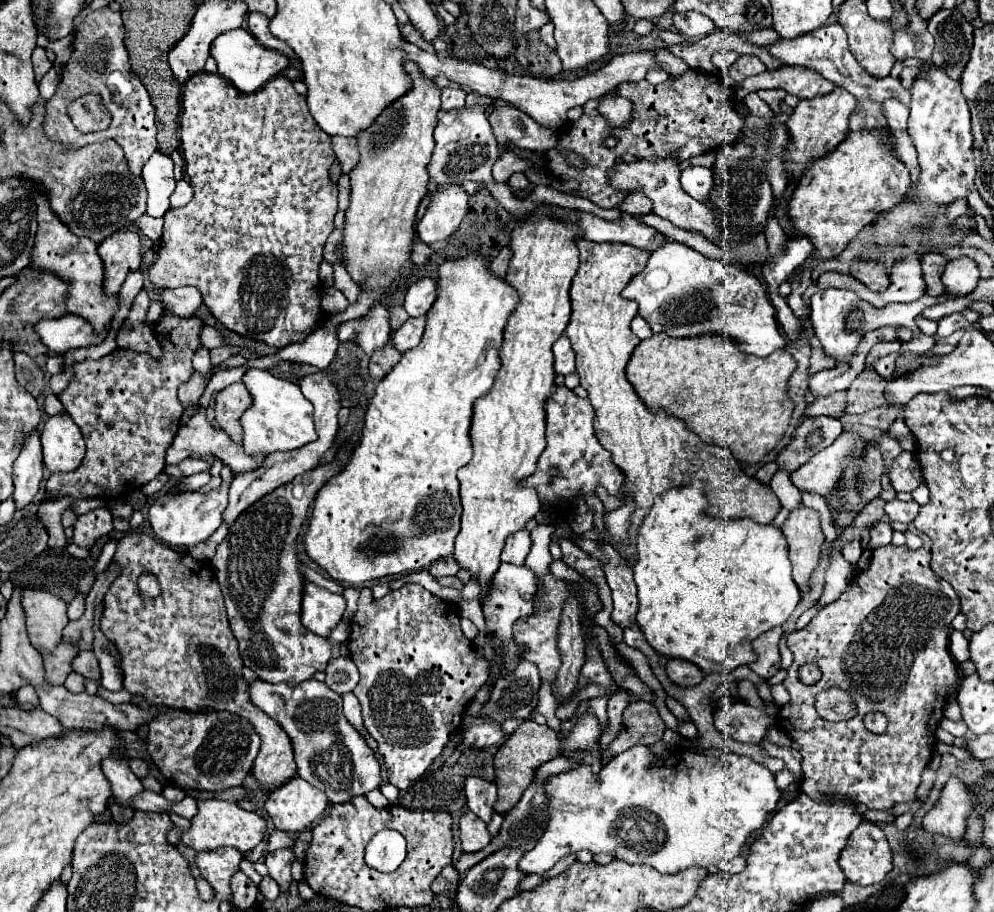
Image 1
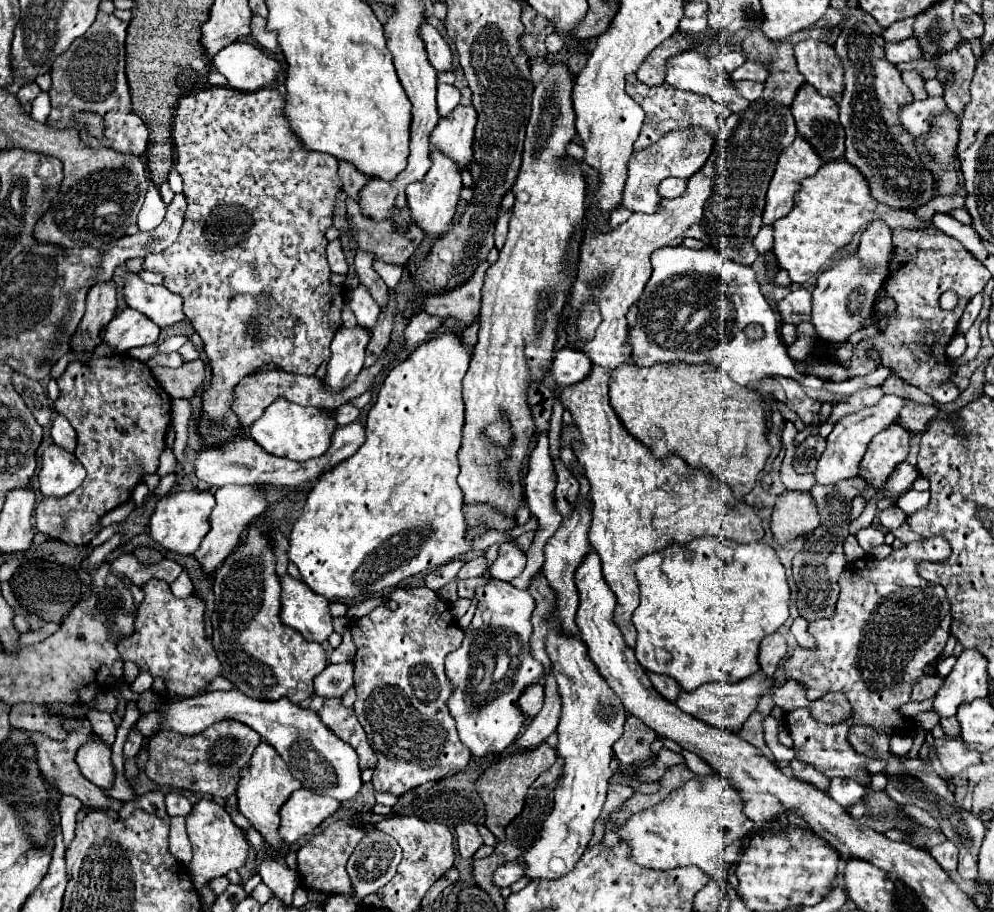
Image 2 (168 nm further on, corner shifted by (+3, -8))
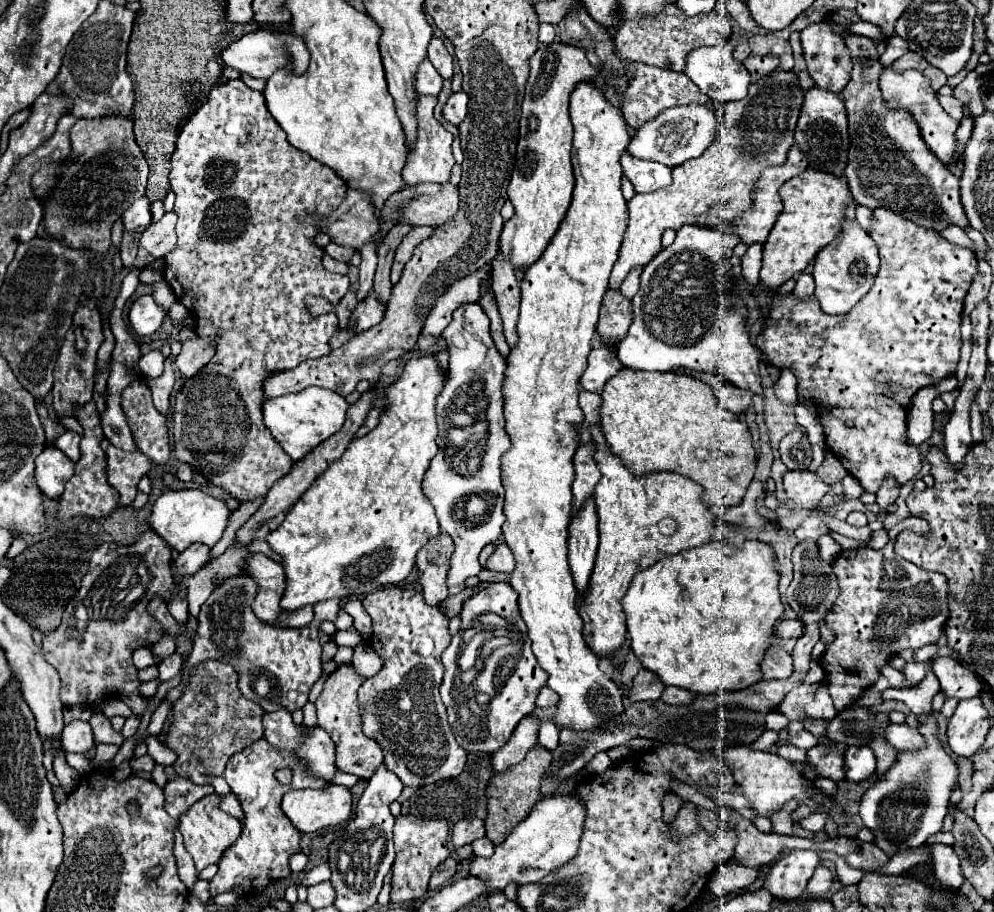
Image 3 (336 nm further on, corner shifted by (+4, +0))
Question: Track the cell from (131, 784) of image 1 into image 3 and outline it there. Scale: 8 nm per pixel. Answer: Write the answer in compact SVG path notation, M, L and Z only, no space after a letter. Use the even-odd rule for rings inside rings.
M72 721L62 731L62 749L66 753L80 753L84 755L88 749L96 747L94 733L90 723L86 721Z

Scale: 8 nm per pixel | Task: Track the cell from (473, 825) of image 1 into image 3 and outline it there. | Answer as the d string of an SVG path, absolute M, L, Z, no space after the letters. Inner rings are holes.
M462 819L452 829L452 843L456 847L462 847L462 845L470 845L474 839L484 835L486 835L486 827L482 819Z

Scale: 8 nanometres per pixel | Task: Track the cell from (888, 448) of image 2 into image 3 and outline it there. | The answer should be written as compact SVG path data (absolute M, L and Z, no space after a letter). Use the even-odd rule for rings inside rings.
M882 207L874 209L874 217L876 217L876 225L872 227L870 237L876 241L876 245L880 249L880 271L876 275L876 281L874 281L872 289L866 293L866 297L860 299L858 305L850 313L838 317L838 315L824 313L818 307L816 297L812 297L808 301L798 301L798 299L794 299L792 293L774 295L766 327L762 329L762 333L756 339L756 345L768 357L768 361L772 365L776 365L778 369L790 369L798 377L798 393L812 399L816 403L816 407L818 407L818 415L822 419L824 433L826 433L826 443L828 443L830 451L836 457L840 457L840 463L846 467L846 471L850 471L850 475L854 475L868 493L878 493L878 489L882 487L886 477L894 477L894 481L898 485L906 485L922 469L922 461L920 461L922 457L920 457L918 449L906 443L906 411L908 411L910 399L916 395L918 389L922 389L924 385L930 385L930 383L938 383L938 381L950 377L956 371L958 361L960 361L960 347L962 347L962 337L960 337L962 305L964 305L964 297L966 297L966 293L968 293L968 289L970 289L970 285L972 285L972 281L974 281L974 277L978 273L978 259L972 253L972 249L954 245L954 243L946 241L944 237L940 237L936 231L930 231L926 227L918 227L918 225L910 223L910 219L902 219L902 215L896 215L896 213L886 211ZM846 419L852 419L854 427L846 427Z

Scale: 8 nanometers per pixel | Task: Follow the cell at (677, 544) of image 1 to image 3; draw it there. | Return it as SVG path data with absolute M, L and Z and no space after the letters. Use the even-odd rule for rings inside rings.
M710 541L702 547L694 547L676 555L668 555L662 557L658 563L654 563L652 567L640 571L634 575L624 599L622 599L622 607L626 613L626 623L628 623L628 635L632 641L632 651L634 655L642 661L642 665L650 671L654 671L664 685L674 685L680 689L688 689L692 693L726 693L726 691L736 691L736 689L746 689L750 685L754 685L760 679L760 661L764 659L764 651L770 645L770 635L772 635L772 627L776 625L776 621L782 617L784 613L784 605L780 601L780 593L778 593L778 581L780 581L780 573L778 573L778 563L776 563L776 555L772 545L764 543L764 541L744 541L740 547L728 543Z

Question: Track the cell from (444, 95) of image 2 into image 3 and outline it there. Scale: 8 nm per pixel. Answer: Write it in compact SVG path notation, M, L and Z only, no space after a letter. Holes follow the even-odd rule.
M426 59L426 63L422 63L422 67L418 69L416 75L416 89L420 95L440 95L442 91L442 83L444 79L438 75L438 71L434 69L434 65Z

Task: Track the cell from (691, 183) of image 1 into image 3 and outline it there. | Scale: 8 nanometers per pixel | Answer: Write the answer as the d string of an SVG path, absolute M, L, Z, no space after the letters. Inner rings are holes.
M628 153L622 155L622 167L624 175L632 181L636 193L650 193L668 187L672 181L672 167L654 161L634 159Z

